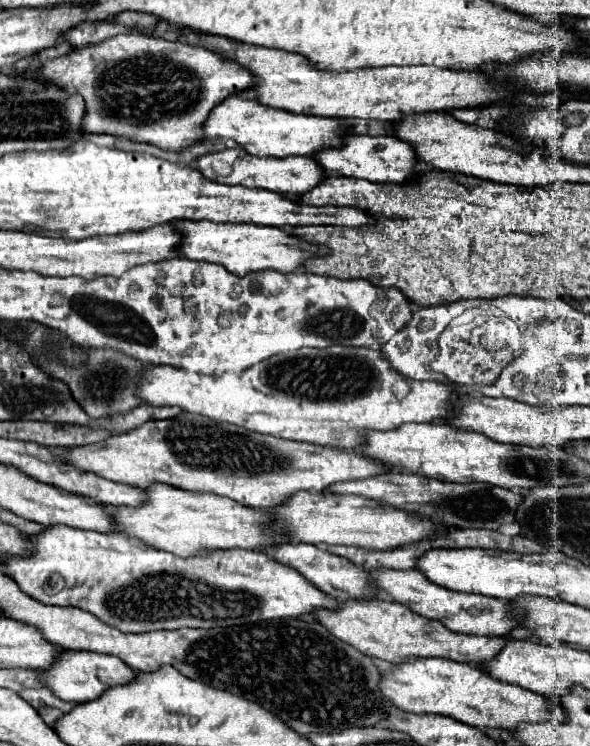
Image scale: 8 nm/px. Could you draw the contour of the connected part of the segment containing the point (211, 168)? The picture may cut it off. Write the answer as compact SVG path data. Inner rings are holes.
M226 150L226 152L208 154L208 156L202 156L196 162L196 166L206 178L212 178L220 184L264 188L264 190L288 194L288 196L302 196L302 194L310 192L314 186L318 186L318 182L322 182L322 178L326 178L324 168L314 158L300 158L300 156L282 158L282 160L278 160L278 158L254 158L254 156L246 154L244 150Z

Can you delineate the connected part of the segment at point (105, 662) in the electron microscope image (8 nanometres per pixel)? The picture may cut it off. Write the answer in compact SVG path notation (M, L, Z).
M64 650L64 652L48 670L40 670L40 674L42 674L42 682L58 698L62 698L66 702L90 702L90 700L96 700L106 690L110 690L114 686L122 686L126 682L132 682L138 676L136 670L132 670L120 658L110 656L110 654L96 654L96 652L84 652L84 650L80 650L80 652Z

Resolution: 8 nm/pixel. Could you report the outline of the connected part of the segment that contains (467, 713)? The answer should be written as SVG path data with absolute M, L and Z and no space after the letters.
M410 658L404 664L396 664L394 672L382 674L380 690L386 698L390 698L394 702L394 706L402 708L404 712L440 714L440 716L454 718L454 720L474 726L474 728L516 730L516 726L522 722L568 722L564 710L560 706L556 706L556 702L552 702L552 706L550 706L546 696L520 688L518 684L508 684L508 682L496 680L474 664L460 664L460 662L452 662L446 658Z

